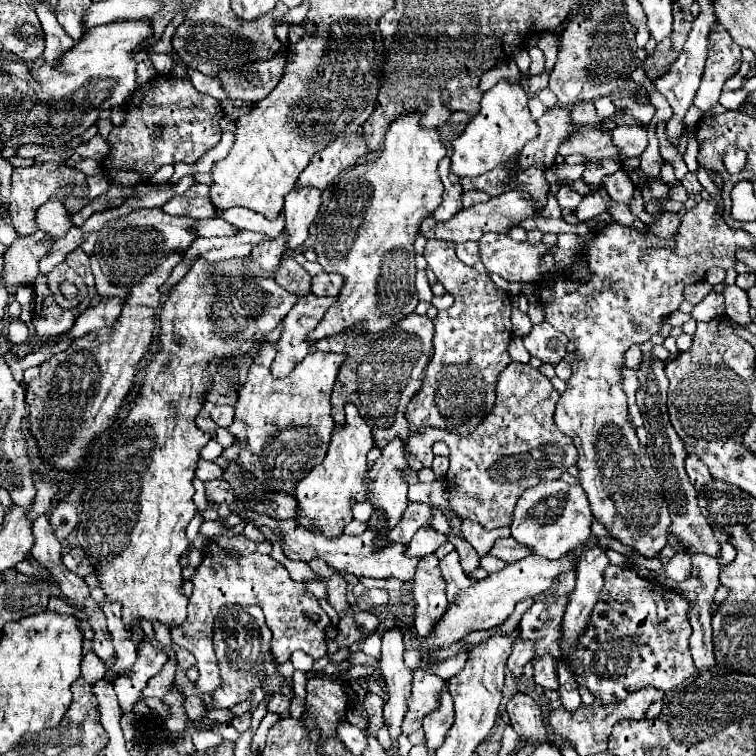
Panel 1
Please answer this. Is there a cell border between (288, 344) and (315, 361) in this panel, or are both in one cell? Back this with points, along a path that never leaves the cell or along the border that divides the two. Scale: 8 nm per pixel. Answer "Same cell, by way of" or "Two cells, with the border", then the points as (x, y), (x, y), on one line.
Two cells, with the border (276, 344), (277, 354), (272, 362), (271, 371), (278, 378), (288, 376), (313, 351)

